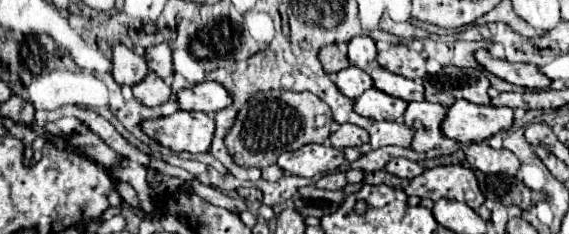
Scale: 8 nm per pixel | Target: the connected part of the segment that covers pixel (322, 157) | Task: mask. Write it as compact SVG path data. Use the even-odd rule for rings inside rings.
M304 145L298 151L282 153L276 165L288 173L298 177L314 177L320 173L332 173L336 167L344 163L344 153L340 149L332 149L330 145Z

